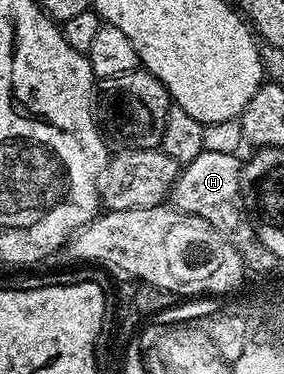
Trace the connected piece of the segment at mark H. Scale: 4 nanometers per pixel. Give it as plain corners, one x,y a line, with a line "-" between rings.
201,152
190,164
184,165
173,184
172,207
179,212
203,218
238,246
251,240
251,220
241,198
242,161
234,154

